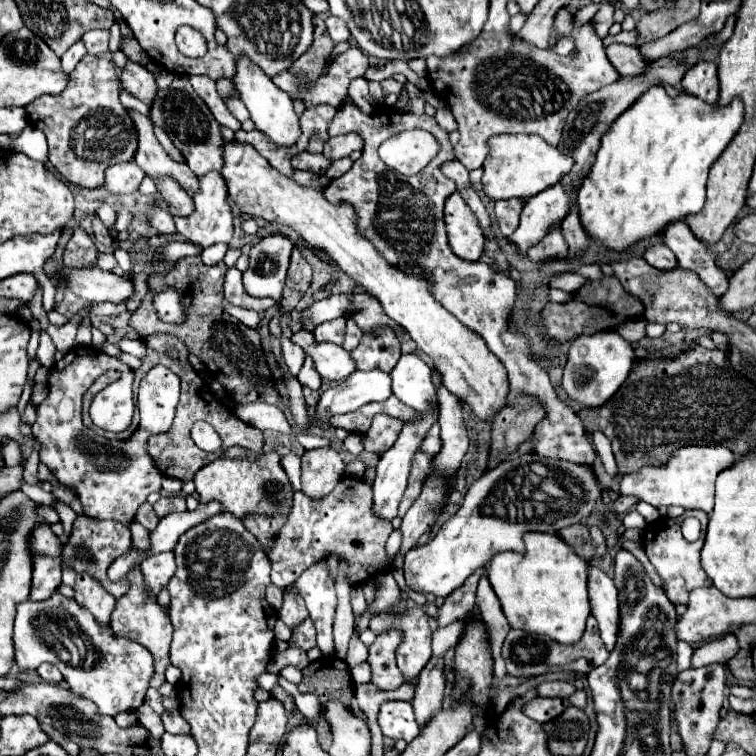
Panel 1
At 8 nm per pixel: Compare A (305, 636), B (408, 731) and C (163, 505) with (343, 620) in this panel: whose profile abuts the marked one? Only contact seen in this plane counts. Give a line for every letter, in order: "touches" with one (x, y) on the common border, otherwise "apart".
A: apart
B: apart
C: apart

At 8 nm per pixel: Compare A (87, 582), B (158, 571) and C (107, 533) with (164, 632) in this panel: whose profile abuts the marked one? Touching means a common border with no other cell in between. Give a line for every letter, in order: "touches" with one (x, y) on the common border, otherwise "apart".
A: touches (112, 611)
B: touches (145, 587)
C: touches (126, 592)

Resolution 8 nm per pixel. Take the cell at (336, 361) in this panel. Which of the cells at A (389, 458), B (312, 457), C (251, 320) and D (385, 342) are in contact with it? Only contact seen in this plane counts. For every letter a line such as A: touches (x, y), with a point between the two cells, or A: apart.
A: apart
B: apart
C: apart
D: touches (354, 359)

